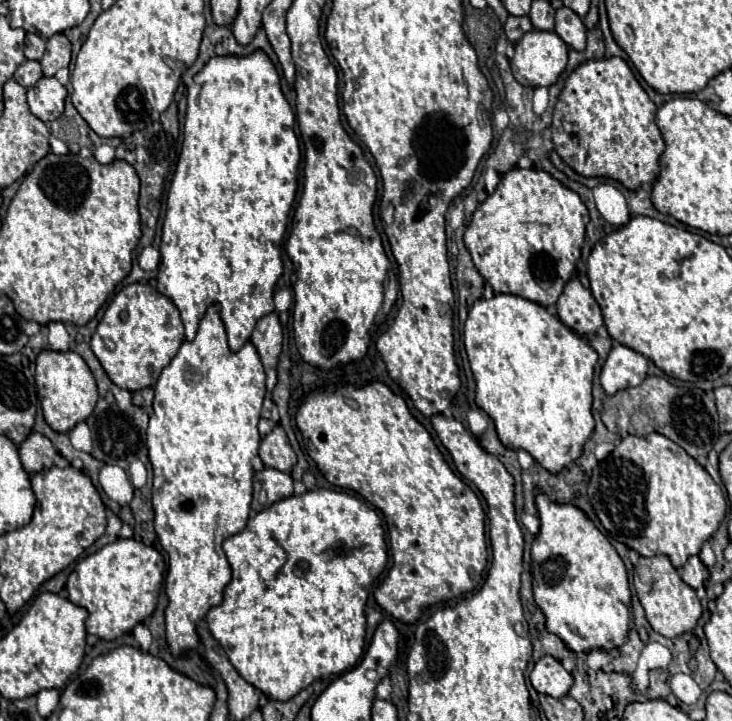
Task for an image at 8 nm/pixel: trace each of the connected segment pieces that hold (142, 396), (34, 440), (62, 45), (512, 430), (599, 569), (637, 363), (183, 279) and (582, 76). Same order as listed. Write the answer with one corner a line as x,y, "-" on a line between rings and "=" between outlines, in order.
145,388
144,390
140,390
132,394
132,404
134,404
135,406
140,406
140,408
143,408
149,415
151,415
153,413
153,398
153,388
=
32,432
20,446
20,462
24,466
24,470
28,474
36,474
36,472
44,472
48,468
54,466
54,458
56,458
56,450
52,446
52,442
38,434
=
54,34
46,40
46,54
40,60
44,76
54,76
60,68
70,64
70,42
64,34
=
496,294
492,300
484,300
484,298
476,300
472,310
468,312
468,320
464,324
464,346
466,346
466,354
468,354
468,360
470,360
470,368
472,368
474,380
476,380
476,404
478,404
478,408
482,408
492,418
492,422
496,426
498,440
500,440
500,444
504,448
526,450
550,474
556,474
556,472
564,470
568,464
576,462
582,456
584,444
592,436
592,430
594,430
594,418
592,418
592,376
594,376
594,366
598,362
598,354
588,346
588,342
584,338
580,338
570,328
566,328
554,314
550,314
540,304
528,302
528,300
524,300
520,296
512,296
512,294
=
536,492
540,532
532,544
532,590
546,618
546,630
556,634
570,652
618,650
634,624
630,584
624,562
608,538
570,504
556,504
=
614,344
602,366
600,384
608,396
614,396
620,388
634,388
636,384
642,384
646,370
648,360
642,354
622,344
=
258,50
250,56
216,56
212,58
196,76
194,76
194,84
188,88
188,112
186,112
186,122
184,122
184,142
182,142
182,152
180,152
180,160
170,184
170,192
168,192
168,208
164,218
164,226
162,226
162,244
160,244
160,266
158,266
158,292
166,298
170,298
174,302
174,306
180,310
180,318
182,324
186,328
186,340
192,342
200,320
206,316
206,310
214,304
220,306
218,314
224,322
226,334
228,334
228,346
232,352
238,352
248,340
250,334
256,326
256,322
260,318
264,318
266,314
274,312
274,290
276,290
276,282
280,280
283,273
282,258
282,240
286,234
286,226
288,226
288,218
290,218
290,210
296,198
296,188
298,188
298,164
300,164
300,148
298,148
298,138
294,134
294,114
290,104
286,102
282,90
280,90
280,78
278,72
274,68
274,64
268,60
268,56
=
604,58
604,60
588,60
580,64
566,80
564,90
554,106
552,120
552,142
558,156
570,166
576,174
586,178
612,178
620,182
628,190
638,190
642,186
654,184
658,178
660,166
658,160
664,152
664,140
654,122
656,106
648,98
646,90
640,86
630,66
622,58

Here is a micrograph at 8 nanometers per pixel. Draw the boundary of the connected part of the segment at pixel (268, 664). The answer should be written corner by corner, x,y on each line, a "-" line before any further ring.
310,490
302,496
274,502
270,508
252,516
242,532
224,540
224,552
232,566
232,580
224,590
224,602
208,612
206,624
240,676
272,700
290,700
314,680
354,668
364,652
364,612
368,598
364,600
364,592
344,592
344,588
332,588
332,584
328,584
324,568
312,564
316,556
324,556
324,560
336,556
336,552
328,548
376,548
380,556
384,556
384,550
388,554
378,514
363,499
345,492

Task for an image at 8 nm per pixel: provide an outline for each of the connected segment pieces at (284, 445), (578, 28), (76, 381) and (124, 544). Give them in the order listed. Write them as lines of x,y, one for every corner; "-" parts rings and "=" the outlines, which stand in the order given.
276,426
262,442
260,442
260,458
266,468
276,468
280,472
290,472
296,464
296,454
290,448
288,436
282,426
=
570,8
556,10
556,34
576,52
584,50
586,44
586,28
578,14
574,14
=
44,350
36,358
36,388
38,398
42,402
44,420
48,420
48,426
54,432
70,432
76,424
84,422
98,400
96,382
86,366
86,362
76,352
54,352
=
118,538
74,566
66,582
68,600
88,610
88,634
94,634
102,640
116,640
118,636
132,632
136,624
142,624
154,612
164,570
166,562
158,550
134,538

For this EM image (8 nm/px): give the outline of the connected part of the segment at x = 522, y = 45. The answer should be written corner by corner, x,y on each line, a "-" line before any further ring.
532,30
514,46
512,72
514,78
530,88
552,86
564,72
568,62
568,46
554,32

